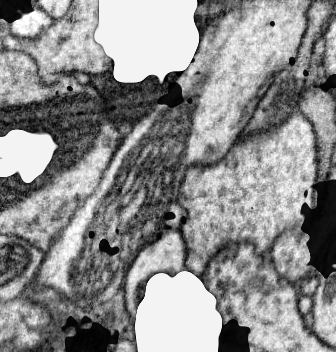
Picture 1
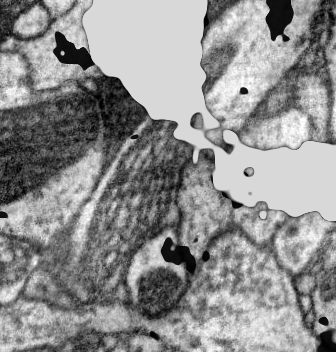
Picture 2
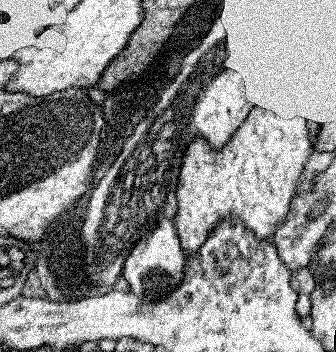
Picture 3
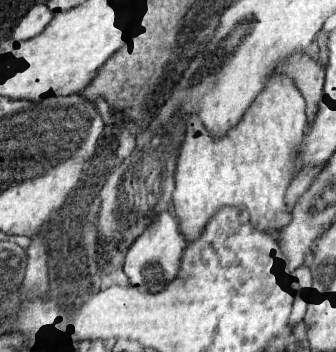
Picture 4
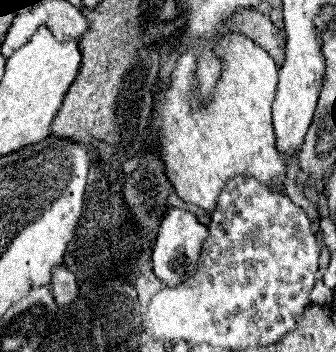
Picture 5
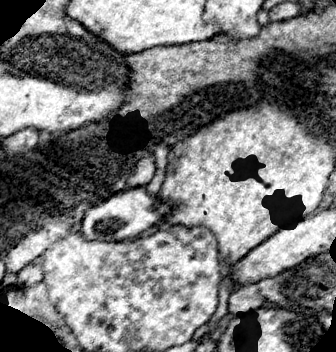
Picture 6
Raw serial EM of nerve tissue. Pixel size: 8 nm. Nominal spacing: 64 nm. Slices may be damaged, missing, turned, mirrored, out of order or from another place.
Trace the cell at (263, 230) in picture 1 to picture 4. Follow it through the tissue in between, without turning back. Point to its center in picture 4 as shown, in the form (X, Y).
(251, 166)

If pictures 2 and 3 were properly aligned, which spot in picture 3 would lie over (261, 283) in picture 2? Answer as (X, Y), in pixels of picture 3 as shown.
(261, 283)

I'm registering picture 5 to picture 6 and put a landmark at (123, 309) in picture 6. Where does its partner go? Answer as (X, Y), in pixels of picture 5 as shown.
(253, 288)

